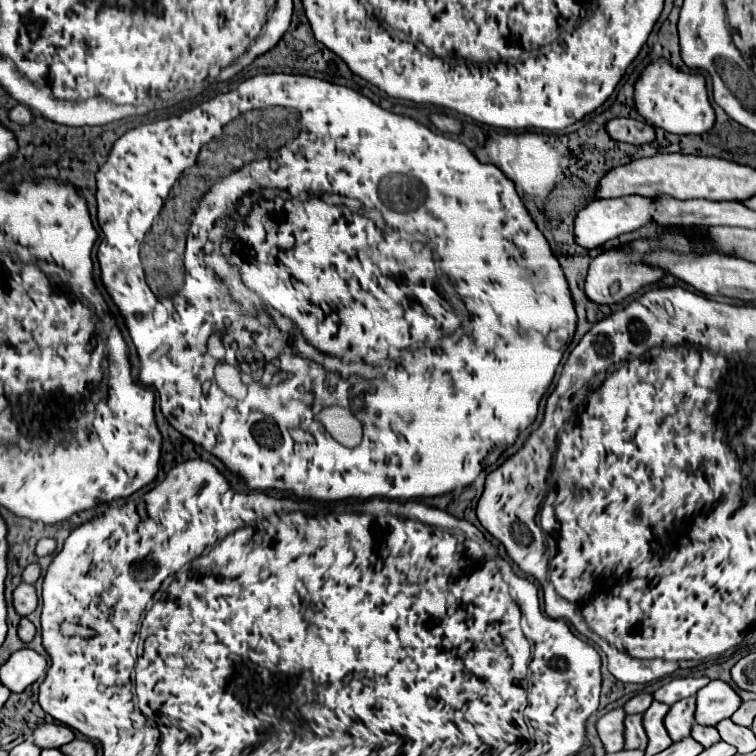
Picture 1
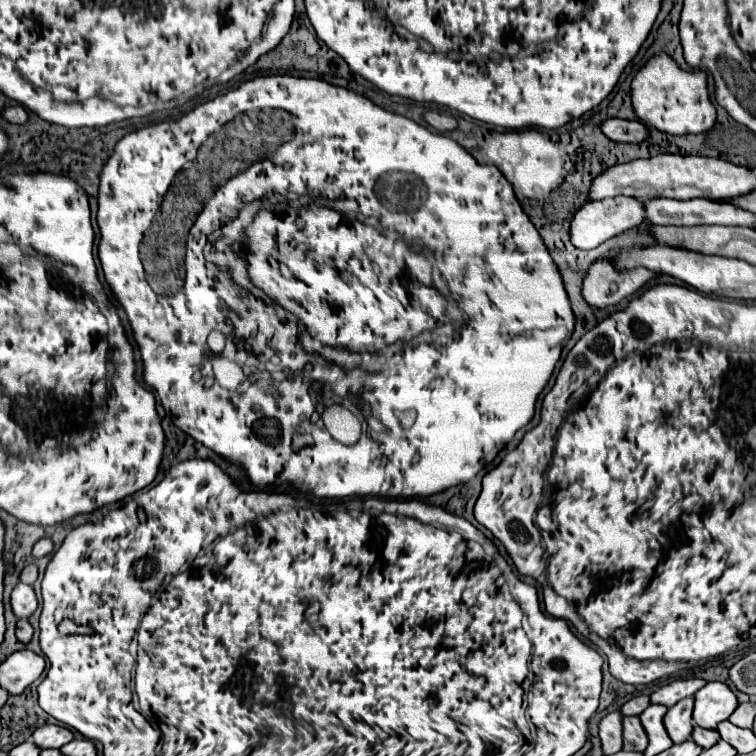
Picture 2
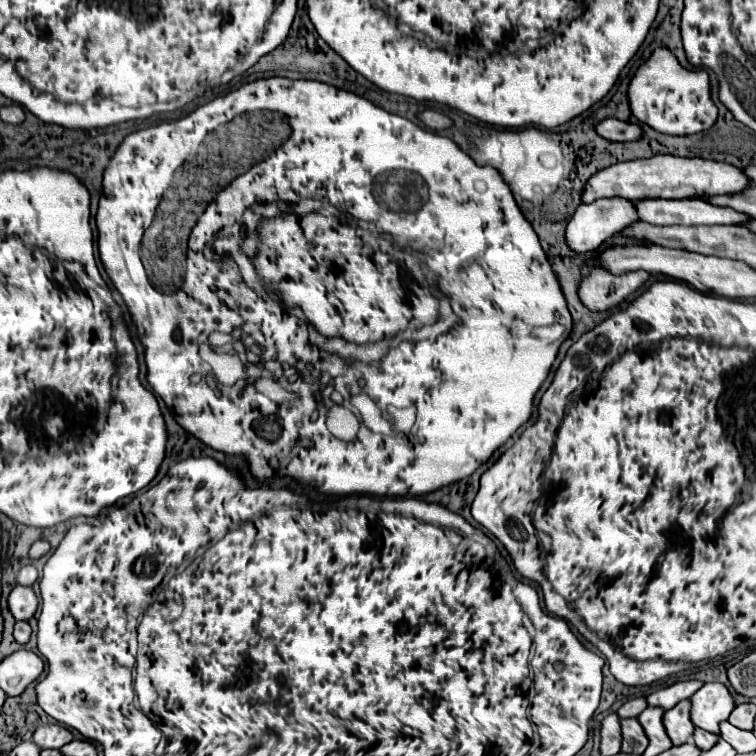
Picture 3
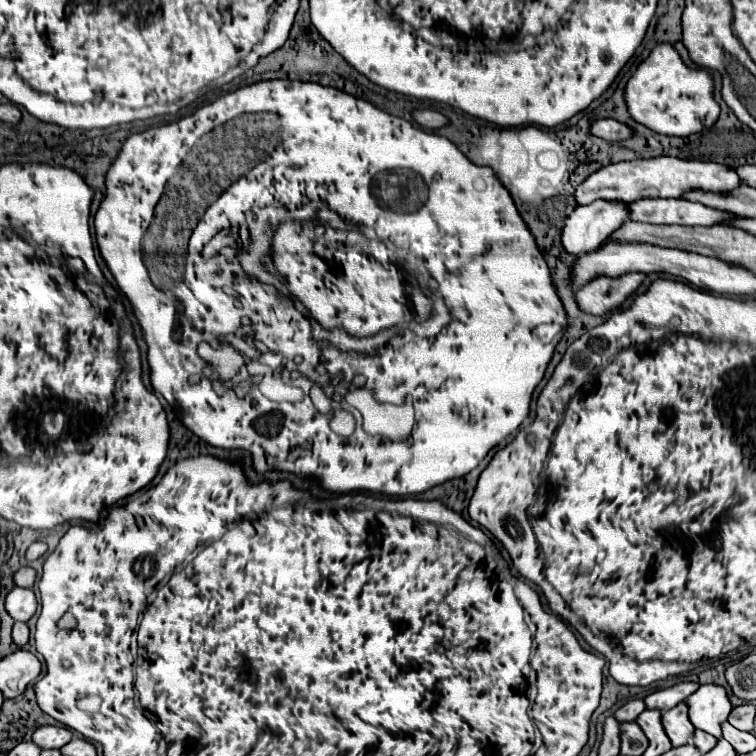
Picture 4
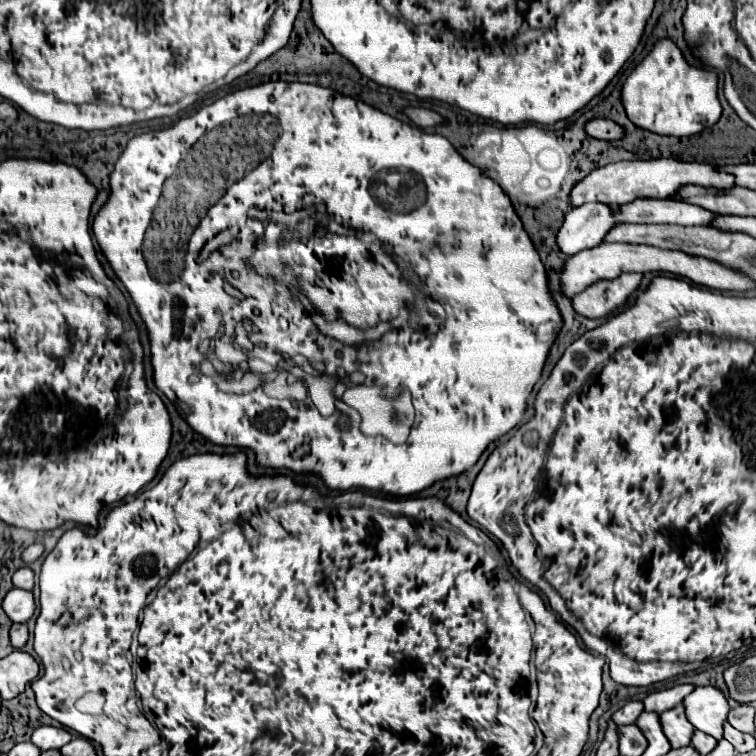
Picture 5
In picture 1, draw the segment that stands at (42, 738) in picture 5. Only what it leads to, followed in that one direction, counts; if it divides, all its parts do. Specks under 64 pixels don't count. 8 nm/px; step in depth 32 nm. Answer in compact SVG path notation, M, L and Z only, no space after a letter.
M40 724L34 732L34 744L40 748L62 748L74 740L74 732L62 724Z

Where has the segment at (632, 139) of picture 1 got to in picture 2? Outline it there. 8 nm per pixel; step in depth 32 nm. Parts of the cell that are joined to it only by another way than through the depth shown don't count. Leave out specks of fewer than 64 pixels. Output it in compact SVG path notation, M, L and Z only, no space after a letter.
M610 118L602 126L602 132L614 140L614 142L630 142L630 144L640 144L650 138L648 126L644 126L638 120L622 120L622 118Z

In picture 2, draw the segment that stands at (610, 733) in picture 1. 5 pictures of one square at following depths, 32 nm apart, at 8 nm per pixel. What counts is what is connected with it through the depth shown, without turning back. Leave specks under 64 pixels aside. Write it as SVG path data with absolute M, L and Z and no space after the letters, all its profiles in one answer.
M620 710L608 712L598 728L600 728L600 740L602 740L602 750L604 754L616 754L622 750L622 718Z

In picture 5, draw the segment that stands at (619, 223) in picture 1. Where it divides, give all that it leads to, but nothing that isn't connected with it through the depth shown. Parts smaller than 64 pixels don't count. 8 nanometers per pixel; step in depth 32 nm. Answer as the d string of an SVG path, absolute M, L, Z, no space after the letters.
M584 204L566 214L558 232L558 246L564 254L574 256L582 250L598 246L604 236L618 226L618 206Z

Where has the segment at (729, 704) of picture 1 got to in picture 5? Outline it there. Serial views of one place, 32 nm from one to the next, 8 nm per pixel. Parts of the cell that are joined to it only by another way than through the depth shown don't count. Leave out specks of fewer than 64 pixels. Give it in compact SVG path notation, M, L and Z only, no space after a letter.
M698 686L684 698L686 716L696 730L702 730L716 740L722 738L722 724L730 712L724 692L716 686Z

